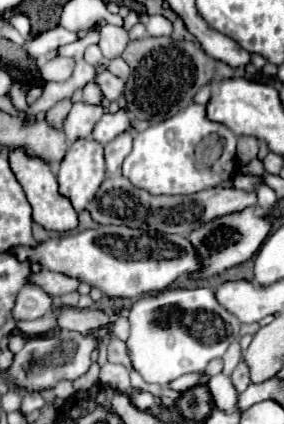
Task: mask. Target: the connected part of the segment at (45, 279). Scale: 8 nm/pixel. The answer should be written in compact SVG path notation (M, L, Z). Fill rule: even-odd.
M43 270L39 274L31 274L31 282L39 284L47 294L51 294L53 298L59 298L63 294L75 292L77 286L81 284L79 278L71 278L67 274L55 274L51 270Z

